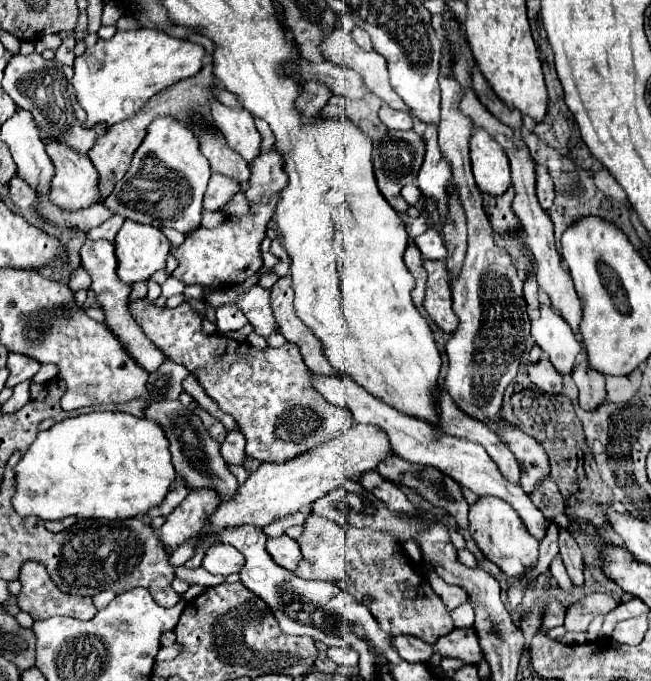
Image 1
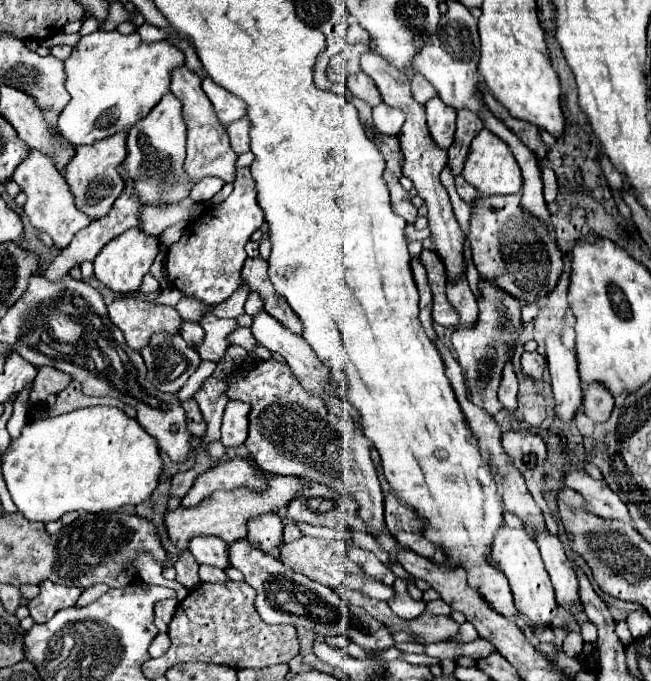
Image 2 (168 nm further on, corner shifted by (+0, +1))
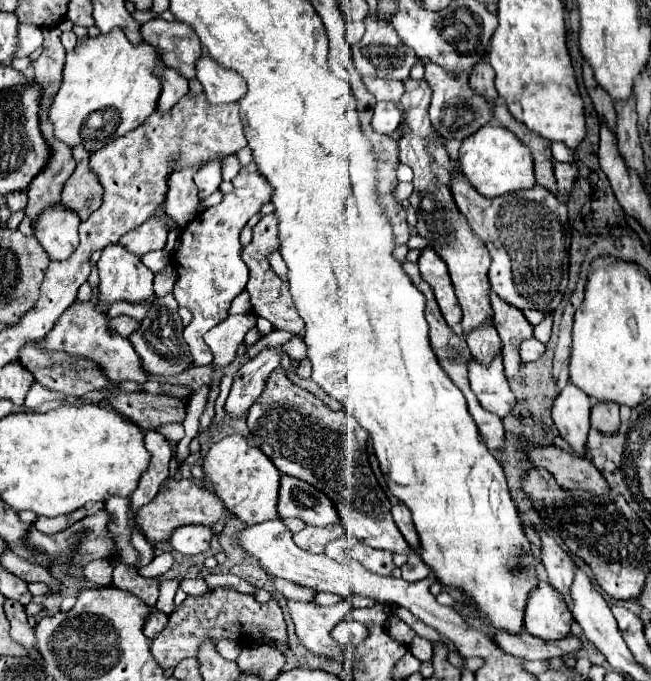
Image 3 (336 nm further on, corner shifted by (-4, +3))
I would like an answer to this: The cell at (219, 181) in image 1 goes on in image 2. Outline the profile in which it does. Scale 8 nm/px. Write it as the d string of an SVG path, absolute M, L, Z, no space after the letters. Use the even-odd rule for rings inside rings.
M202 178L190 192L190 198L194 202L208 202L216 192L220 192L220 188L224 186L224 180L218 178Z

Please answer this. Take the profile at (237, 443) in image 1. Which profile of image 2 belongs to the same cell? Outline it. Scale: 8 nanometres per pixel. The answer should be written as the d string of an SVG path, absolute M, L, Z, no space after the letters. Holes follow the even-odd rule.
M230 400L222 414L222 444L224 446L240 446L248 434L248 414L250 404L242 400Z

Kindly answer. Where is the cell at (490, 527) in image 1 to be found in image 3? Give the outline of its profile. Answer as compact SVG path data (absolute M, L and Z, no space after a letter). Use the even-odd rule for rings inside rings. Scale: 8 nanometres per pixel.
M538 578L536 590L528 594L524 614L524 630L536 638L558 640L570 634L572 614L550 582Z

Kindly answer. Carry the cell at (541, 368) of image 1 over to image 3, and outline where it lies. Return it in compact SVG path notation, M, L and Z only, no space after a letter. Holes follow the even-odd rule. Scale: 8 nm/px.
M530 338L528 342L522 342L522 346L520 346L520 358L522 358L524 364L526 364L526 362L534 362L534 360L542 358L544 350L546 350L546 348L544 348L542 342L538 342L536 338Z

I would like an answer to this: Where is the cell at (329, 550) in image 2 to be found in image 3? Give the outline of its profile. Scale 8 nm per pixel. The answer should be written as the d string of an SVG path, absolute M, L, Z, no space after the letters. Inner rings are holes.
M306 526L302 532L294 534L294 542L312 554L322 554L326 544L342 538L342 526Z

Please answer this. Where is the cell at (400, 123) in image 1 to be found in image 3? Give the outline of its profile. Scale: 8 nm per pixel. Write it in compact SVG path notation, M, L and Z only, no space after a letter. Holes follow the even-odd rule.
M378 102L376 108L374 108L374 118L372 118L372 128L378 132L378 134L394 134L396 128L400 126L402 122L402 116L400 116L400 110L394 102Z

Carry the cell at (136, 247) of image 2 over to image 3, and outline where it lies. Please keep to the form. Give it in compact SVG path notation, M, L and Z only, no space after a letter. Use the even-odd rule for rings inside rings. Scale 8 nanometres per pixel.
M122 244L106 246L98 260L100 298L104 302L144 302L154 298L154 272Z

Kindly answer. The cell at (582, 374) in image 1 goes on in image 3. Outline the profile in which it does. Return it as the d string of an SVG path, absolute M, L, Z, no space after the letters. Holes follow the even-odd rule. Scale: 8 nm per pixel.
M596 402L592 408L592 426L604 434L614 434L620 426L618 418L618 404L616 402Z

